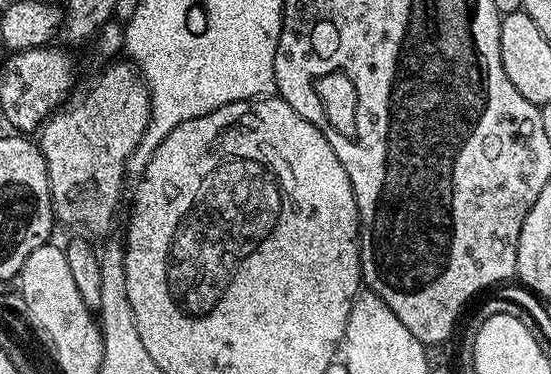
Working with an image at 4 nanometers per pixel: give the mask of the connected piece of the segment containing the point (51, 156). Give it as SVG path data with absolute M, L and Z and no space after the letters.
M112 61L112 66L105 67L88 84L84 94L76 93L37 130L56 223L84 230L92 239L112 233L111 225L123 198L123 181L129 178L127 161L133 156L133 148L141 144L151 119L151 92L143 77L130 61L119 61Z

